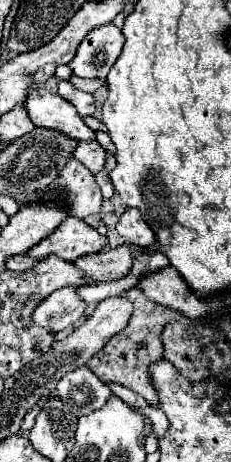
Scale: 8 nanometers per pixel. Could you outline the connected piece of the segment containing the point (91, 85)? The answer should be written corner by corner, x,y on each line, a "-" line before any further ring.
72,76
70,82
78,88
78,90
84,90
84,92
96,92
100,88
106,86
106,82
102,82
100,78
98,80
92,80
92,78
78,78
78,76

